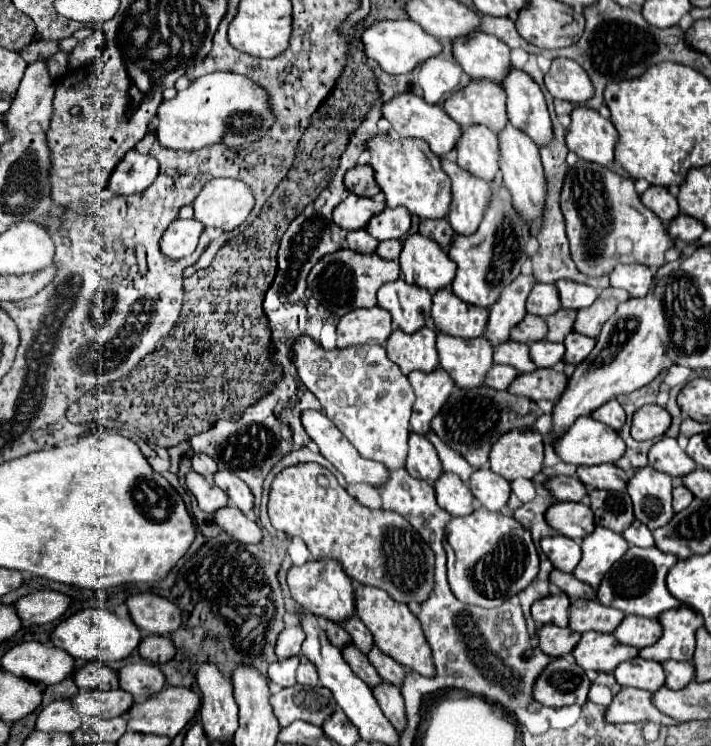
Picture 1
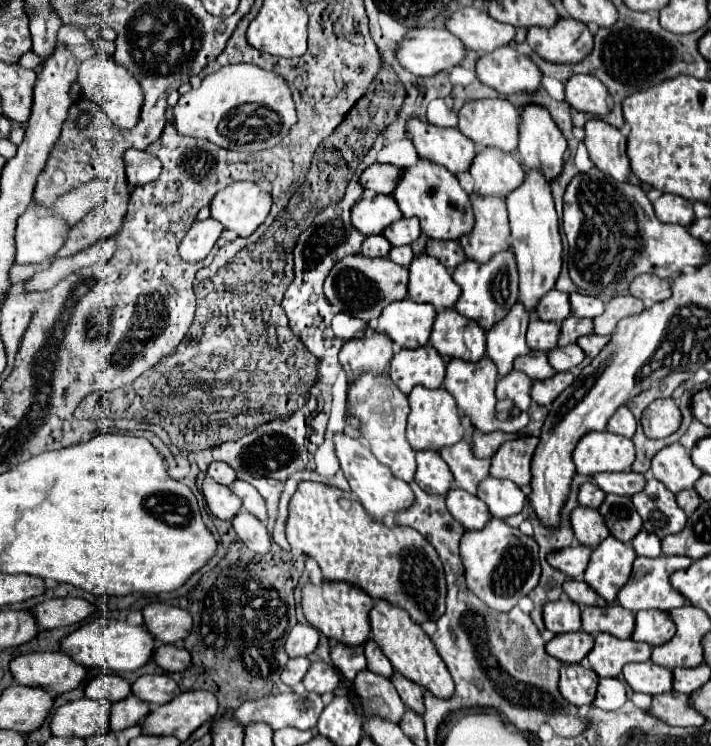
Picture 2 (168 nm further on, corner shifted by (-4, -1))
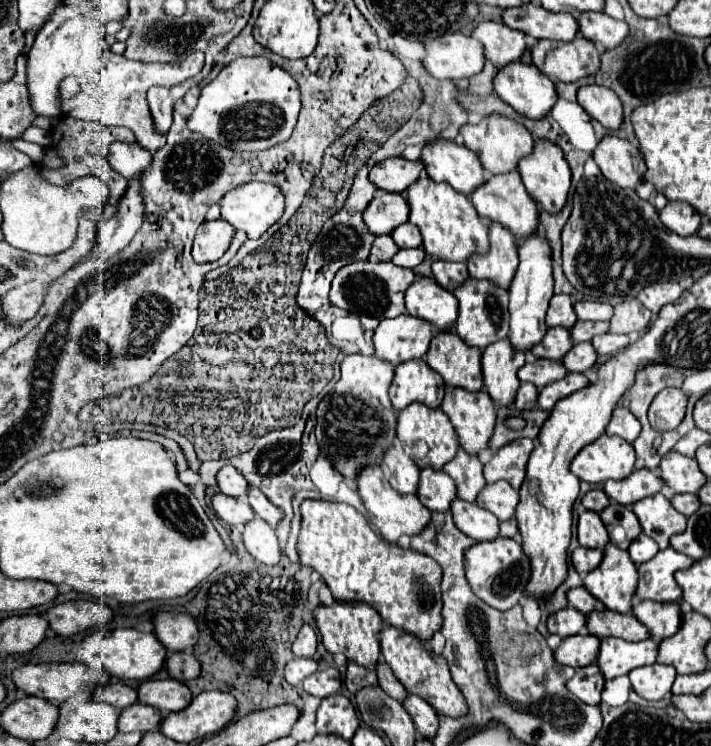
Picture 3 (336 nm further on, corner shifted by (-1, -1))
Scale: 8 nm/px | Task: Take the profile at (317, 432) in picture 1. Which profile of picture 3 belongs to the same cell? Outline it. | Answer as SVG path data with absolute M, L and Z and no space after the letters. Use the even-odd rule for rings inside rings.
M381 463L379 465L369 465L369 467L361 467L361 471L357 473L357 489L359 489L361 501L365 505L369 523L375 525L389 543L397 543L403 533L405 535L419 533L431 519L429 509L421 505L417 495L397 495L397 491L393 491L389 481L385 479Z

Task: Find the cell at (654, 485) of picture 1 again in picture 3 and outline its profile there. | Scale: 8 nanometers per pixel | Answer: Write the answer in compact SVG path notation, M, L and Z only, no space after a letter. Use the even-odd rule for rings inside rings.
M663 493L649 495L649 499L633 503L633 513L637 515L643 533L649 535L659 549L667 549L669 537L685 531L687 525L687 517L675 511Z

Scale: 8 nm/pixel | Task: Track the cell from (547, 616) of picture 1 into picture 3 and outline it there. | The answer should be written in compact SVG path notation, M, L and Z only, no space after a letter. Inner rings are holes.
M569 605L557 613L551 613L547 619L549 633L557 633L561 637L577 635L583 627L585 627L585 615Z

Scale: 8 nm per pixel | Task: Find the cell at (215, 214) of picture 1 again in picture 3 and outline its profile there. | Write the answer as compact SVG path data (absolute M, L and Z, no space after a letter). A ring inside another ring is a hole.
M251 181L251 183L243 183L243 185L235 187L233 191L227 191L223 195L223 199L219 201L219 205L221 205L221 217L229 225L233 225L237 231L243 231L249 239L259 239L283 215L285 197L283 197L281 189L271 183Z

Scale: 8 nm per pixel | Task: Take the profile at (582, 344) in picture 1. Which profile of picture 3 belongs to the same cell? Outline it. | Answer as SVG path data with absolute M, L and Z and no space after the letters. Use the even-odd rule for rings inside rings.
M603 333L603 335L597 335L597 339L591 339L591 343L599 355L613 355L613 353L617 353L629 345L629 337Z

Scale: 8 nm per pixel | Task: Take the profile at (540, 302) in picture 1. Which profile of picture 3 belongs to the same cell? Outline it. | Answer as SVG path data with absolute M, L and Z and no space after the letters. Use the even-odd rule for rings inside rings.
M553 295L549 311L547 311L547 325L549 327L567 327L571 329L577 321L577 315L573 311L573 303L569 295Z

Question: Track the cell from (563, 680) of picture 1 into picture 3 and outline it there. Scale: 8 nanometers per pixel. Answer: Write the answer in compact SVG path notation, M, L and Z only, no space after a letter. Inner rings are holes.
M595 663L581 667L575 671L575 675L567 681L567 689L579 697L587 705L599 705L601 703L601 691L603 691L605 679L601 677L601 671L595 667Z

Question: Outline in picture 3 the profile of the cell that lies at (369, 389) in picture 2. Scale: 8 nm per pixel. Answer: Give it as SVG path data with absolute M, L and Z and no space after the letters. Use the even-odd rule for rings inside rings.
M395 441L383 455L383 465L389 473L389 483L399 493L415 493L419 481L419 467L405 455L401 445Z

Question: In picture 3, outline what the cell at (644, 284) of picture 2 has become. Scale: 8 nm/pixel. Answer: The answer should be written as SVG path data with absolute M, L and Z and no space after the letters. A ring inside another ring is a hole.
M665 281L665 283L651 283L647 287L643 287L637 295L637 299L653 313L657 315L659 309L665 305L665 303L671 303L671 301L677 301L683 293L683 287L679 287L679 283L675 281Z

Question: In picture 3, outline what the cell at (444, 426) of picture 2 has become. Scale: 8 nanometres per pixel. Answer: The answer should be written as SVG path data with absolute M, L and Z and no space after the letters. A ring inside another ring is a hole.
M411 403L405 411L397 415L397 439L401 441L405 453L419 465L419 467L433 467L441 469L447 461L453 459L457 453L457 435L453 435L453 425L449 423L447 415L437 407L437 411L429 411L429 407L421 403Z

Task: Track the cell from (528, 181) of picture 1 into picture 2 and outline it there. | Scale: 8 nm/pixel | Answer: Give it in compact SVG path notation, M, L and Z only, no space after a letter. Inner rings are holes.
M536 171L526 173L524 183L512 191L506 199L510 229L512 229L512 249L518 263L520 277L520 303L528 313L534 313L540 299L554 289L556 279L562 267L562 239L558 229L558 215L554 209L550 187L544 183L544 175L536 175Z

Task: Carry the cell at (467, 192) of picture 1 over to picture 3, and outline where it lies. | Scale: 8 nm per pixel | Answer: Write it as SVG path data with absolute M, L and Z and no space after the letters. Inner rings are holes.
M497 223L489 225L489 251L485 255L473 255L473 259L467 259L471 277L491 279L505 289L509 287L517 265L519 259L515 239L509 235L509 231L505 231L505 227L497 227Z

